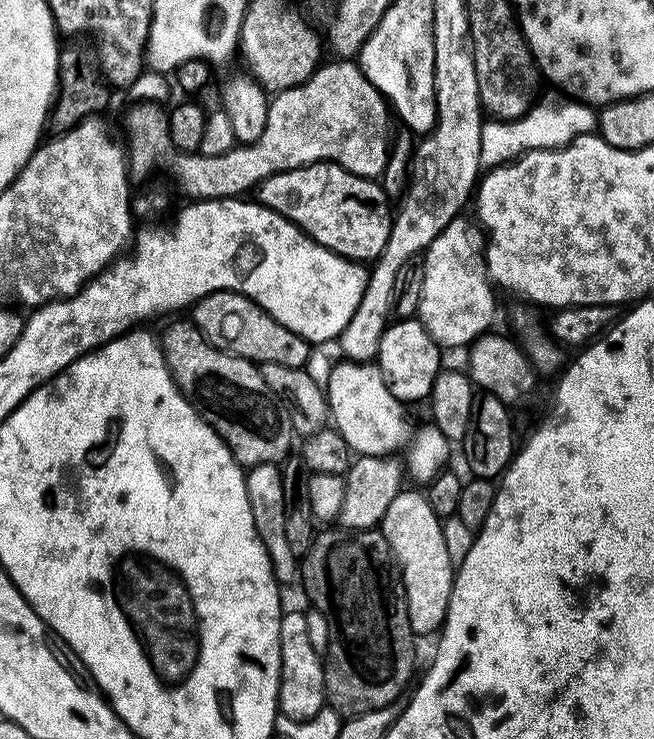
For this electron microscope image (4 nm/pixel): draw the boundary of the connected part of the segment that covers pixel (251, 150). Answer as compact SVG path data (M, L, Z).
M340 58L335 61L337 64L325 63L323 66L316 69L312 76L306 82L302 82L298 86L288 88L284 92L277 92L271 97L268 106L268 117L266 118L266 130L262 130L262 138L258 138L252 144L236 144L230 150L226 150L226 154L202 154L201 152L180 152L172 144L172 139L167 130L160 132L160 137L157 138L156 144L154 142L144 144L144 160L152 160L148 166L150 171L155 173L160 170L165 164L166 167L172 171L172 176L176 179L176 184L182 191L188 195L189 201L195 202L198 200L230 200L233 198L240 198L245 195L244 191L255 189L264 181L267 176L273 176L279 172L285 172L291 168L297 168L303 164L313 164L319 160L331 160L333 164L341 164L346 170L350 170L356 176L366 176L369 178L380 178L384 175L384 167L388 164L390 155L390 140L388 144L388 114L390 116L390 105L385 100L375 86L366 78L366 74L360 68L359 63L353 62L348 58Z

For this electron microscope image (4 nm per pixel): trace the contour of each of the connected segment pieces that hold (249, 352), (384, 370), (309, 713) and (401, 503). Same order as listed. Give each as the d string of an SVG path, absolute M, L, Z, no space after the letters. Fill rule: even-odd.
M240 292L206 294L191 305L190 319L215 348L233 352L236 356L251 360L257 365L277 364L291 368L304 368L307 365L308 351L310 351L308 341L294 334L294 330L282 326L282 322L274 319L266 309Z
M400 318L389 323L385 328L376 351L376 360L380 373L384 375L384 380L388 383L388 389L392 391L394 398L402 402L427 401L431 397L436 376L442 371L440 355L442 355L440 345L433 342L432 336L419 319Z
M285 611L280 618L278 626L278 646L280 647L280 699L278 701L278 712L281 716L289 716L295 720L309 720L314 718L326 706L324 695L324 661L321 653L314 650L310 643L308 627L306 626L306 615L301 612Z
M401 490L390 502L390 510L386 510L382 531L388 544L392 547L392 555L398 561L398 572L402 577L402 595L408 603L408 617L413 633L423 638L437 631L443 625L448 613L448 603L452 593L452 581L454 579L454 565L450 554L446 554L446 542L442 538L442 520L434 514L427 495L423 491L408 492Z

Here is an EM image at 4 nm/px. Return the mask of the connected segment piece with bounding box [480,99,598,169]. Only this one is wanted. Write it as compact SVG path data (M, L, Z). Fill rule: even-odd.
M567 99L542 100L533 103L532 107L516 120L492 118L489 119L490 122L482 123L480 163L485 169L509 163L534 148L561 148L576 136L597 131L598 112L595 107L583 102L569 102Z

